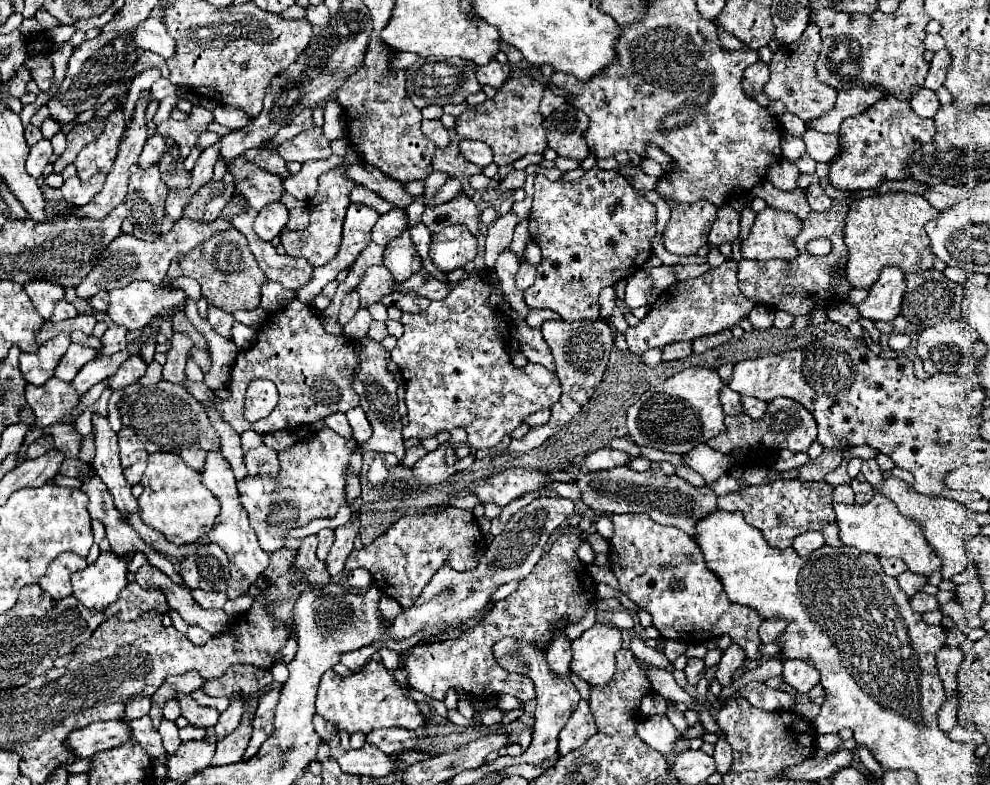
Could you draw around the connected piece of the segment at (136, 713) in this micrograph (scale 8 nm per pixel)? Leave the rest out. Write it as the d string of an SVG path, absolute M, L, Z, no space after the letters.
M145 697L145 699L133 699L133 703L129 703L129 707L125 709L125 715L127 715L129 719L139 719L139 717L147 715L149 709L151 709L149 697Z

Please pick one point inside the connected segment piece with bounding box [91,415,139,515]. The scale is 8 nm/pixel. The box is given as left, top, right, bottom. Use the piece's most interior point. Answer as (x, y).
(106, 463)

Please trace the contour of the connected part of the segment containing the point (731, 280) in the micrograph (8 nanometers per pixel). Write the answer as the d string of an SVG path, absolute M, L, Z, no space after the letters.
M733 259L723 261L717 269L709 269L705 275L677 281L663 295L671 295L659 299L649 307L649 313L637 327L629 327L625 333L625 341L631 353L643 355L649 349L665 347L675 341L693 341L703 335L719 333L723 329L733 329L741 319L747 319L749 311L755 307L755 301L747 299L737 287L737 263Z

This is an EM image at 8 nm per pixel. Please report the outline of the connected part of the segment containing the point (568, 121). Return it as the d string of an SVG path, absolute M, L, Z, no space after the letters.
M565 103L543 119L543 127L547 133L549 149L557 151L559 157L581 161L589 155L589 149L585 147L589 119L583 111L567 107Z

